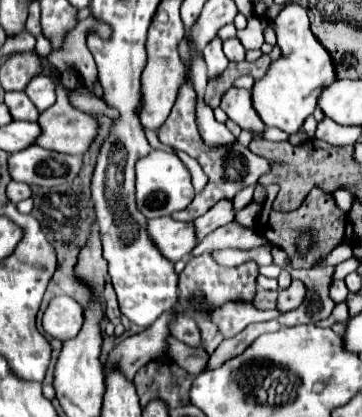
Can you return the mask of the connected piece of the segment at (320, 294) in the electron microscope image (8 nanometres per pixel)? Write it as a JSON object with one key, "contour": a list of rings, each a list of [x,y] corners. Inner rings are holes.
{"contour":[[[287,265],[287,269],[291,271],[291,277],[305,283],[307,295],[297,309],[279,315],[277,321],[283,327],[293,327],[301,323],[317,323],[321,319],[327,319],[335,307],[333,299],[329,297],[329,287],[333,283],[335,267],[319,267],[307,271],[307,269],[293,269],[291,265]]]}

